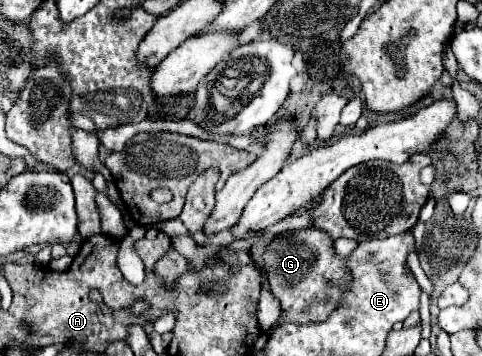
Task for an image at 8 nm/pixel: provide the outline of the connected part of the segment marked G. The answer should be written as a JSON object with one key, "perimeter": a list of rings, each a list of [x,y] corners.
{"perimeter":[[[316,228],[306,230],[288,230],[266,248],[264,266],[266,280],[276,298],[282,302],[282,320],[284,322],[318,322],[336,308],[340,296],[338,288],[344,290],[348,284],[346,260],[338,258],[332,248],[332,240],[326,232]]]}

